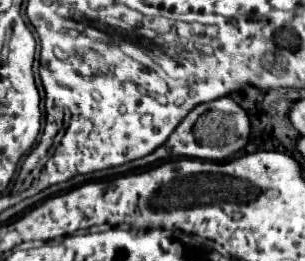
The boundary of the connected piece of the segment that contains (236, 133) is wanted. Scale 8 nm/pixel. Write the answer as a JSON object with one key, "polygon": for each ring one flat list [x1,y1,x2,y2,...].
{"polygon":[[219,98,219,100,209,100,207,104,197,104,197,108,193,108,187,116,187,120,179,122,179,126,175,128,173,136,167,140,167,144,161,144,155,152,147,154,145,158,139,158,135,162,123,164,119,168,111,168,111,170,103,170,97,172,99,180,109,178,109,176,117,176,117,174,125,174,129,170,135,168,143,168,149,166,153,162,159,160,169,160,169,158,177,158,177,156,191,156,191,158,201,158,201,160,229,160,235,156,235,152,239,152,249,140,249,118,245,114,245,110,241,106,237,106,231,98]]}

